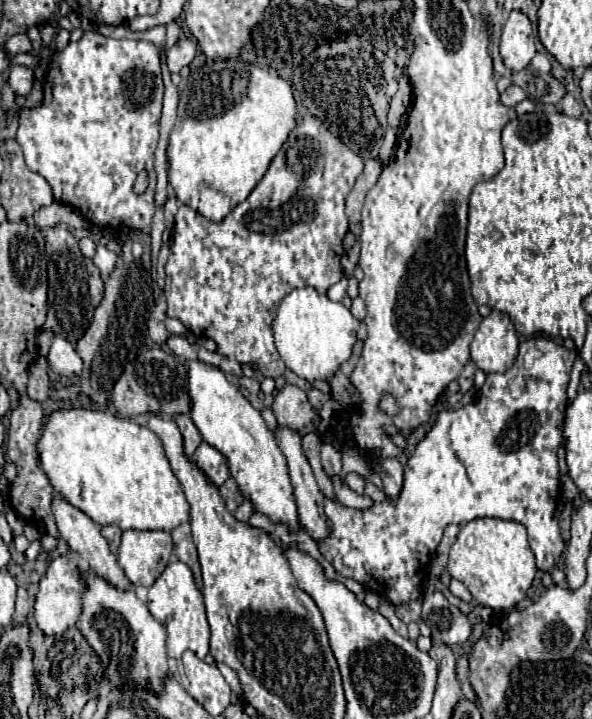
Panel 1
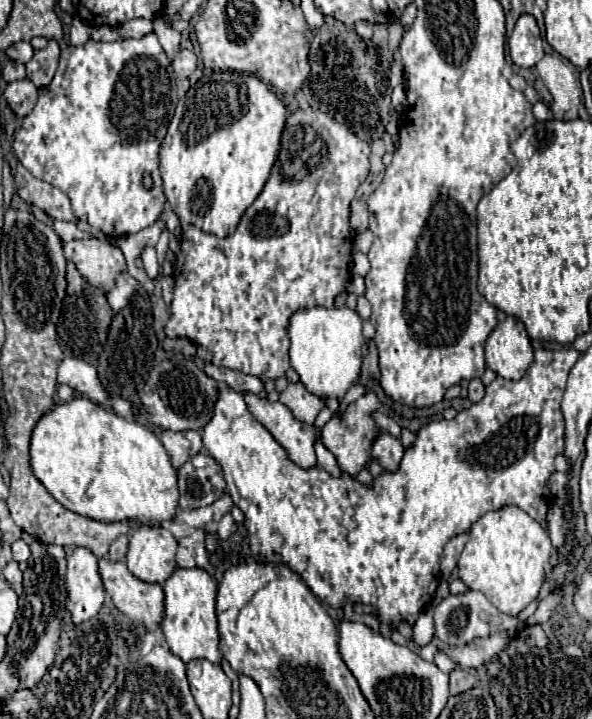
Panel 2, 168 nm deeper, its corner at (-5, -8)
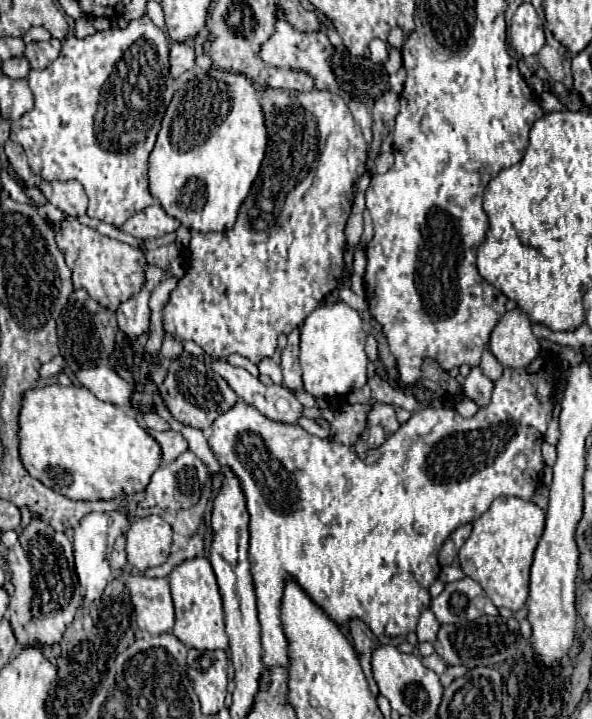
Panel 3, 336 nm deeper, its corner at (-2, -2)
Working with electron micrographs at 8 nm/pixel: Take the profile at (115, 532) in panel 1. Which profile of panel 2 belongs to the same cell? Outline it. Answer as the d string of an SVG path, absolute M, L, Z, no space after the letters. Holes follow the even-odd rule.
M122 535L110 545L110 555L108 557L110 557L110 561L124 561L126 551L128 551L128 537Z

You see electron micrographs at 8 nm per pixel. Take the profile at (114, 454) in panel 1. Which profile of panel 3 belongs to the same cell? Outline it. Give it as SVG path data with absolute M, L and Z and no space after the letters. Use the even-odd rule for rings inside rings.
M47 385L29 389L23 395L19 415L19 439L21 461L29 475L39 479L55 493L75 501L111 501L121 499L123 495L143 493L153 471L161 465L163 459L159 443L147 433L147 429L137 423L137 419L129 411L99 401L81 385Z

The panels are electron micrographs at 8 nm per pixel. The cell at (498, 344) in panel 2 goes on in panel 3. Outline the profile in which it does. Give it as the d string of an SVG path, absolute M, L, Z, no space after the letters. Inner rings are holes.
M517 307L499 319L489 339L489 351L509 369L523 369L535 359L539 341L531 333L531 321L525 311Z

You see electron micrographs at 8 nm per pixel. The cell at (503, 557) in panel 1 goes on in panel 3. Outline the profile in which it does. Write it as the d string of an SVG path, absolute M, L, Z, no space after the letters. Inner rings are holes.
M497 497L491 507L473 521L473 531L459 551L459 565L467 577L485 589L495 607L519 611L525 605L529 597L529 569L543 527L545 511L517 497Z

